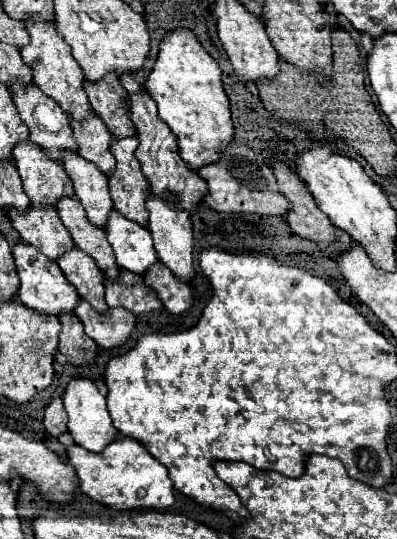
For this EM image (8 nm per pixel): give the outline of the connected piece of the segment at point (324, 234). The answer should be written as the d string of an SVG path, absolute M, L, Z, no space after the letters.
M276 161L272 165L272 171L276 175L280 193L284 193L284 197L290 201L290 209L288 209L286 219L288 219L292 231L306 237L306 239L316 241L320 245L320 249L324 249L336 237L334 225L318 209L318 205L312 199L304 181L286 163Z

